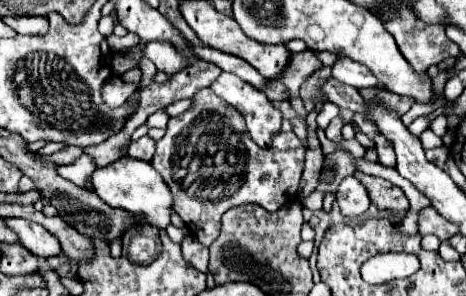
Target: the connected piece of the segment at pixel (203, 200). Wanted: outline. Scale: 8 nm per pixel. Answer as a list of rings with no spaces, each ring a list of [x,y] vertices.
[[[205,87],[193,95],[193,103],[185,113],[169,119],[163,139],[155,145],[151,165],[173,191],[173,209],[183,223],[203,245],[211,245],[221,233],[221,215],[227,209],[257,203],[267,211],[277,211],[295,201],[305,149],[293,131],[277,133],[267,149],[255,145],[245,133],[241,113]]]

